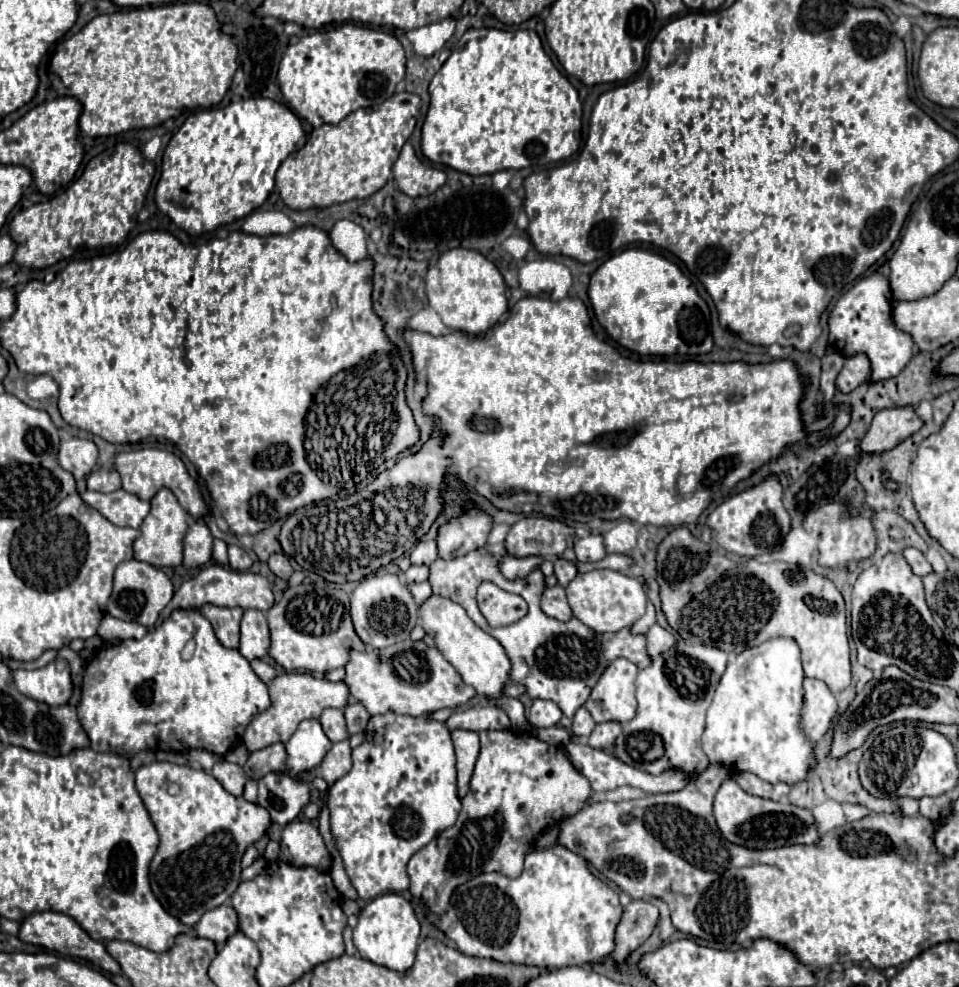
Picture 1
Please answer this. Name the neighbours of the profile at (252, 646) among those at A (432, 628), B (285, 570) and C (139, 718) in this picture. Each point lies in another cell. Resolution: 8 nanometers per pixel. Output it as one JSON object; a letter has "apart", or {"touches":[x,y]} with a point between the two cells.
{"A":"apart","B":"apart","C":{"touches":[243,655]}}

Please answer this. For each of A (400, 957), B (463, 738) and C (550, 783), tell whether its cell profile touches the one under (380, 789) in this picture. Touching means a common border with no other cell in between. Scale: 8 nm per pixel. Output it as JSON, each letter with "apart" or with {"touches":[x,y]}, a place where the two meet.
{"A":{"touches":[385,893]},"B":{"touches":[455,765]},"C":{"touches":[428,843]}}

